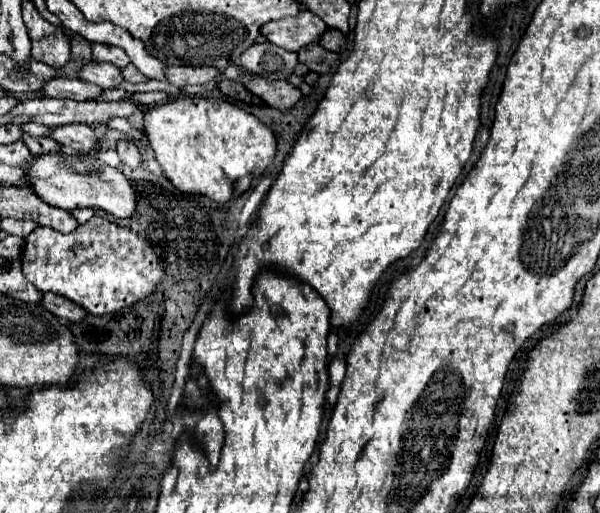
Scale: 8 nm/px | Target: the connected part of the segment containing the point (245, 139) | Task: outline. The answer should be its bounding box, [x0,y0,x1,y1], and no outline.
[144,97,276,203]

